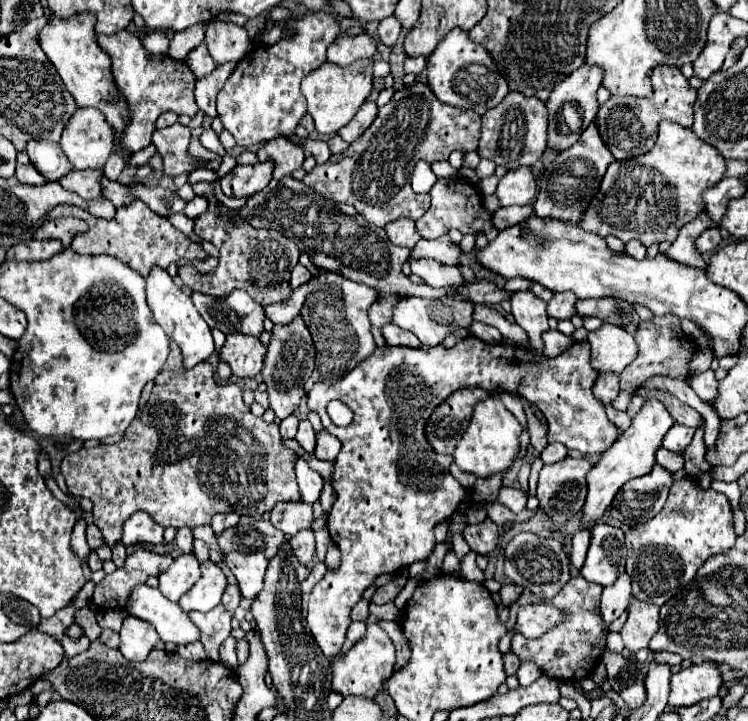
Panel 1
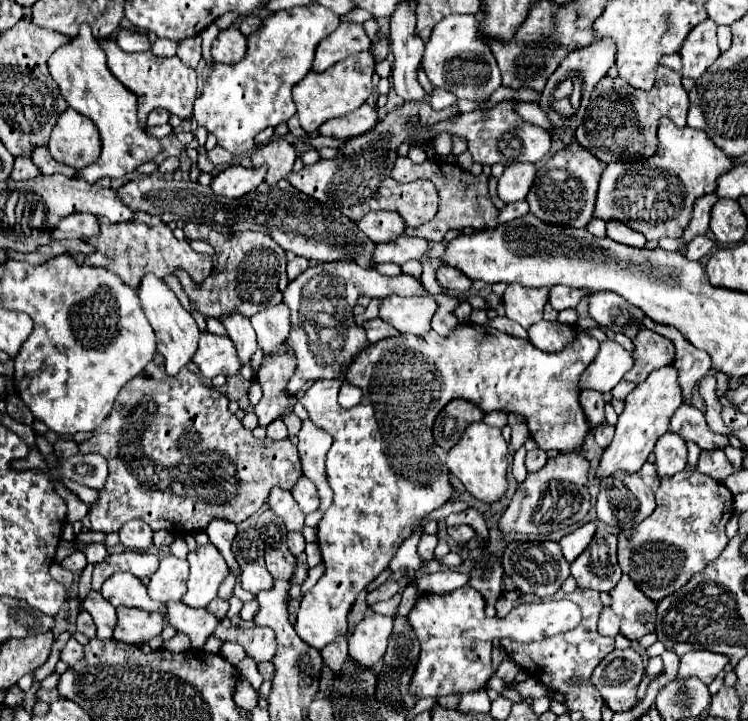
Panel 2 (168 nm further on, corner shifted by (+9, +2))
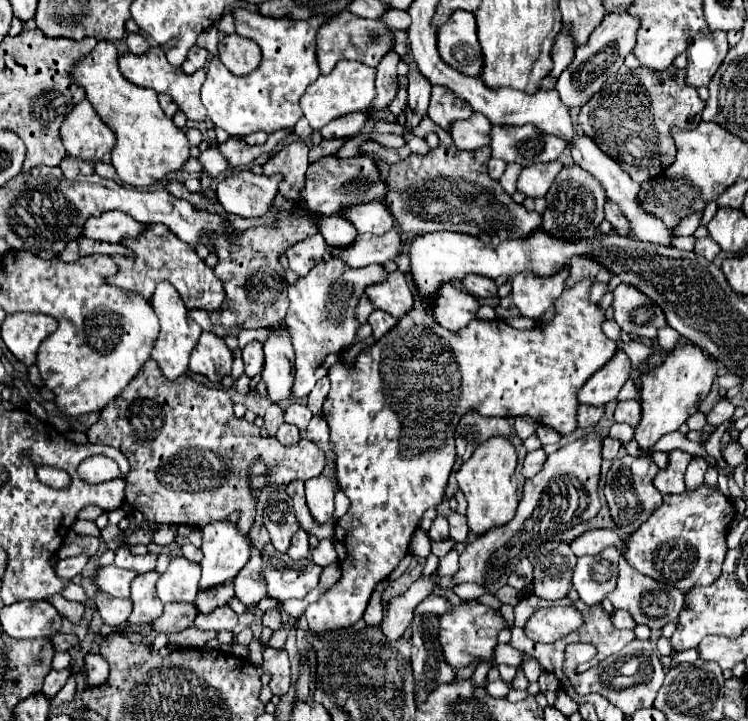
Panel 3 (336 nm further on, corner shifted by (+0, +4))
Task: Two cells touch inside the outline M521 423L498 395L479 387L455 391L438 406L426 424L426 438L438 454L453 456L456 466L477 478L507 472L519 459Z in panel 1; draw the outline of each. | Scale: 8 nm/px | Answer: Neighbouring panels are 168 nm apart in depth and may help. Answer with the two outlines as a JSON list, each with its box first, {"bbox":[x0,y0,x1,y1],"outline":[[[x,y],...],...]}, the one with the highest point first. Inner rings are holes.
[{"bbox":[426,387,493,456],"outline":[[[479,387],[455,391],[438,406],[426,424],[426,438],[438,454],[453,456],[454,449],[470,424],[474,408],[493,393]]]},{"bbox":[453,394,521,479],"outline":[[[492,394],[476,404],[470,424],[454,449],[453,464],[462,471],[482,479],[505,473],[519,459],[521,445],[518,437],[521,432],[519,419],[516,419],[515,415],[502,404],[498,395]]]}]

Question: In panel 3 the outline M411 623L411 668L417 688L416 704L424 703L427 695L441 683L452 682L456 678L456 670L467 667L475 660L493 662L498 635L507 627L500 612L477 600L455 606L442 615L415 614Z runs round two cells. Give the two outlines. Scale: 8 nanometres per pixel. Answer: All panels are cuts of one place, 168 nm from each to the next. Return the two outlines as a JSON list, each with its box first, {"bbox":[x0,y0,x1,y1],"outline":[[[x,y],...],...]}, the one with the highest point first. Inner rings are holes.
[{"bbox":[439,600,507,670],"outline":[[[477,600],[453,607],[440,616],[439,642],[446,661],[455,670],[463,669],[475,660],[493,662],[498,635],[506,627],[507,622],[500,612]]]},{"bbox":[411,613,456,704],"outline":[[[436,613],[415,614],[411,634],[411,668],[416,684],[416,704],[424,703],[427,695],[441,683],[450,683],[456,678],[456,670],[446,661],[439,642],[440,616]]]}]

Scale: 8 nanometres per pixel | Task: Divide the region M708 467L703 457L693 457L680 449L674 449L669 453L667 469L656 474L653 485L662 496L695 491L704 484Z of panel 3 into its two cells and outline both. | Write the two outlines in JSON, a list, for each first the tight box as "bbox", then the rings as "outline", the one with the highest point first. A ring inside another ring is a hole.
[{"bbox":[653,449,693,496],"outline":[[[680,449],[670,451],[667,469],[660,470],[653,479],[654,487],[662,496],[677,495],[687,491],[685,473],[691,459],[693,459],[692,455]]]},{"bbox":[685,457,708,491],"outline":[[[693,457],[687,465],[685,473],[685,487],[687,491],[695,491],[704,484],[704,474],[708,469],[706,460],[703,457]]]}]

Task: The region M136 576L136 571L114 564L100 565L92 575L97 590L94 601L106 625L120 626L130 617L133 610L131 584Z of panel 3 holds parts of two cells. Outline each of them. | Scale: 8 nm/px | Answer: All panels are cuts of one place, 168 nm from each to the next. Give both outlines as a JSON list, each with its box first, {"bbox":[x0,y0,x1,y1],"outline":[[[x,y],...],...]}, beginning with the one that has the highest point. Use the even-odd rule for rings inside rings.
[{"bbox":[91,564,137,598],"outline":[[[105,564],[98,566],[91,579],[97,591],[107,593],[110,597],[125,598],[131,597],[131,584],[136,576],[137,572],[131,569]]]},{"bbox":[95,591,133,626],"outline":[[[97,591],[95,595],[97,611],[106,625],[120,626],[130,617],[133,610],[131,597],[115,598],[101,591]]]}]

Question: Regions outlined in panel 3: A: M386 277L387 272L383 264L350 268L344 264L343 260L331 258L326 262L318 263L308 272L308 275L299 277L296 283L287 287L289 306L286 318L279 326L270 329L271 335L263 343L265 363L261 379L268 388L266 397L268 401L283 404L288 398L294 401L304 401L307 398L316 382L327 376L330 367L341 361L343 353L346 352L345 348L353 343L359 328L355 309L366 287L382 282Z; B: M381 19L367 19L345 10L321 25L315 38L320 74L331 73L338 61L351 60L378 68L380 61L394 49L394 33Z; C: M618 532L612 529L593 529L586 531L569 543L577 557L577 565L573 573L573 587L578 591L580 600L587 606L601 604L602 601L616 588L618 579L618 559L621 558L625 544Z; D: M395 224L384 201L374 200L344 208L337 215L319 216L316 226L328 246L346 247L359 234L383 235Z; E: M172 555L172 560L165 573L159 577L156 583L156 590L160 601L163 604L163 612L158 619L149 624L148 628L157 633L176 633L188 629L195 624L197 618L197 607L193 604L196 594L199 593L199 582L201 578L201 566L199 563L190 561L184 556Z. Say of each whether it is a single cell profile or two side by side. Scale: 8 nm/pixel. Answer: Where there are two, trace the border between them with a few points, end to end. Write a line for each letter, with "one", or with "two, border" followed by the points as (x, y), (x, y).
A: two, border (283, 323), (288, 332), (294, 353), (294, 379), (291, 387), (293, 398)
B: one
C: two, border (621, 549), (615, 546), (608, 546), (596, 554), (583, 555), (577, 558)
D: two, border (338, 214), (343, 216), (359, 233)
E: two, border (163, 604), (169, 601), (190, 602), (192, 604)

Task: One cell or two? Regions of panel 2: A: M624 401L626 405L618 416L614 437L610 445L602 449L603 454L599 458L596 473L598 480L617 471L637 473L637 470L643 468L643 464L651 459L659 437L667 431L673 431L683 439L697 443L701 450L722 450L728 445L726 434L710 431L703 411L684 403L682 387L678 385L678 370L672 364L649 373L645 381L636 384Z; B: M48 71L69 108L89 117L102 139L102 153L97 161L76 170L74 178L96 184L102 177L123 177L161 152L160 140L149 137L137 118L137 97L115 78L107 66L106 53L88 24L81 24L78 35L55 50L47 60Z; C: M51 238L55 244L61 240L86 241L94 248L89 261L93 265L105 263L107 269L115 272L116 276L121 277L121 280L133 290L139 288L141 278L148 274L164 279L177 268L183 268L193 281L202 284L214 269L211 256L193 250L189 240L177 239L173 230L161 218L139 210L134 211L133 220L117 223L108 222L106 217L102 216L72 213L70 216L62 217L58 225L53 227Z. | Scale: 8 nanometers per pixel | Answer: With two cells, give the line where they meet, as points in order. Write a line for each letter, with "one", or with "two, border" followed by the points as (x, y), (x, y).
A: two, border (683, 402), (669, 419), (670, 430)
B: one
C: two, border (96, 216), (95, 218), (99, 223), (98, 231), (95, 236), (84, 240)

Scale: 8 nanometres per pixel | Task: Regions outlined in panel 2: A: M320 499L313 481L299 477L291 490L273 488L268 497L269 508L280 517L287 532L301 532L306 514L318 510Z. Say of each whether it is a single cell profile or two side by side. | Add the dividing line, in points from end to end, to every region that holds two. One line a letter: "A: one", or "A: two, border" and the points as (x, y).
A: two, border (291, 490), (290, 492), (294, 500), (306, 513)

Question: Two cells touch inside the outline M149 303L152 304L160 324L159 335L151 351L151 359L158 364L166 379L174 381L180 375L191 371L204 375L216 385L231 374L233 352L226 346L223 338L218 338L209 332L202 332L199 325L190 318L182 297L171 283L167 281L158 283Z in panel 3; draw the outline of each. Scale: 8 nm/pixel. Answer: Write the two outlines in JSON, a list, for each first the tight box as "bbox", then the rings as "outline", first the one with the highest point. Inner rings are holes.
[{"bbox":[149,281,202,381],"outline":[[[167,281],[158,283],[149,303],[152,304],[160,324],[159,335],[151,351],[151,359],[158,364],[166,379],[174,381],[189,371],[190,355],[200,339],[202,329],[190,318],[182,297]]]},{"bbox":[189,332,233,385],"outline":[[[202,332],[190,355],[189,371],[204,375],[215,385],[230,375],[233,352],[224,342],[223,338]]]}]

